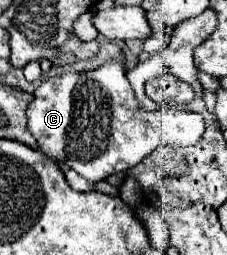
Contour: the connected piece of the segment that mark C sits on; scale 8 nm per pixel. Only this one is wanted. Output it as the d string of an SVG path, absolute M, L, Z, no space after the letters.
M111 60L111 62L107 62L107 64L103 64L101 68L97 68L97 70L91 70L91 72L81 72L81 74L63 74L63 76L57 76L57 78L49 78L49 80L45 80L45 82L41 82L41 86L35 90L35 94L33 94L33 102L29 104L29 108L27 108L27 118L29 118L29 130L31 130L31 134L37 138L37 142L39 142L39 146L41 146L41 150L49 156L49 158L53 158L53 160L57 160L61 166L69 166L69 168L73 168L79 176L83 176L83 178L87 178L87 180L91 180L91 182L101 182L103 178L107 178L107 176L111 176L111 174L117 174L117 172L125 172L125 170L129 170L129 168L133 168L135 164L139 164L145 156L149 156L155 148L159 148L159 146L175 146L175 148L189 148L189 146L193 146L199 138L201 138L201 134L203 134L203 118L199 118L198 113L189 112L187 110L177 109L177 105L181 104L157 104L157 102L153 102L155 104L155 108L153 110L148 111L155 111L157 106L159 109L157 112L147 112L147 110L143 110L143 108L139 108L139 104L135 102L135 96L133 96L133 90L131 90L131 84L127 82L127 78L125 78L125 70L123 70L123 66L119 64L119 62L115 62L115 60Z

